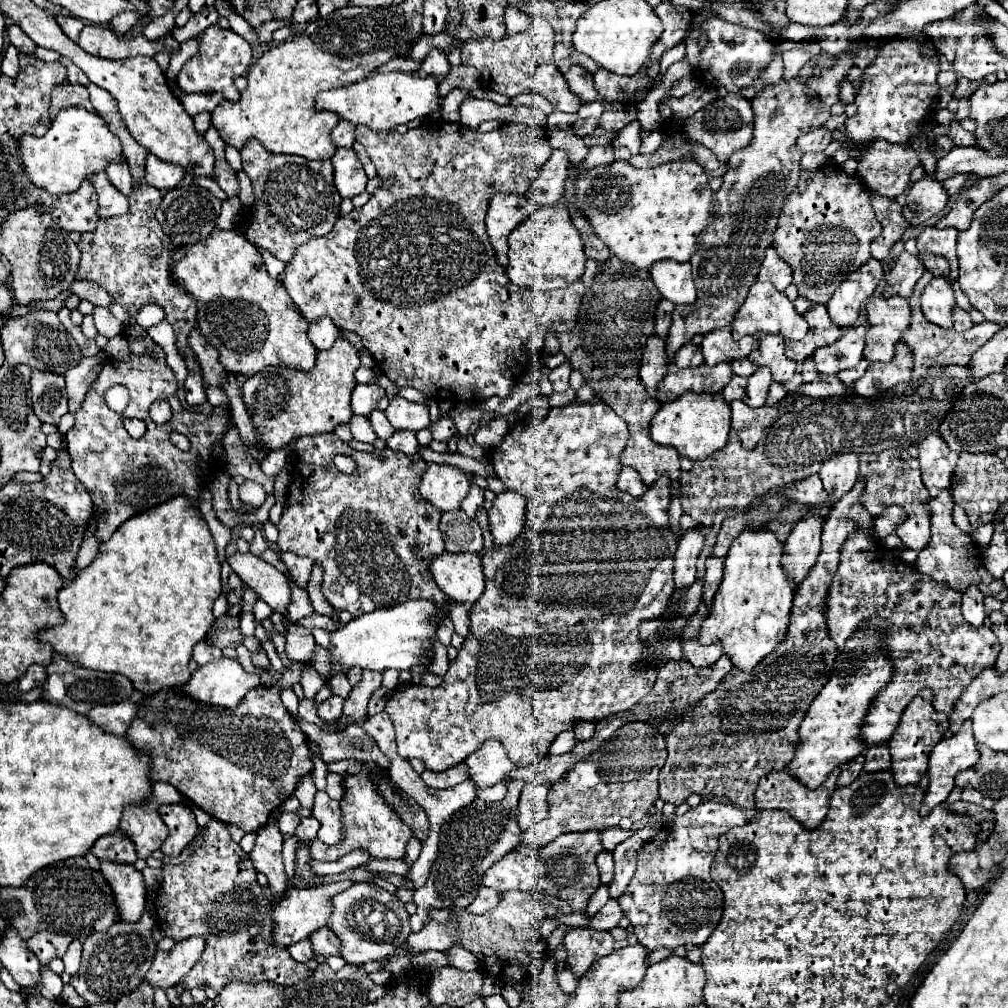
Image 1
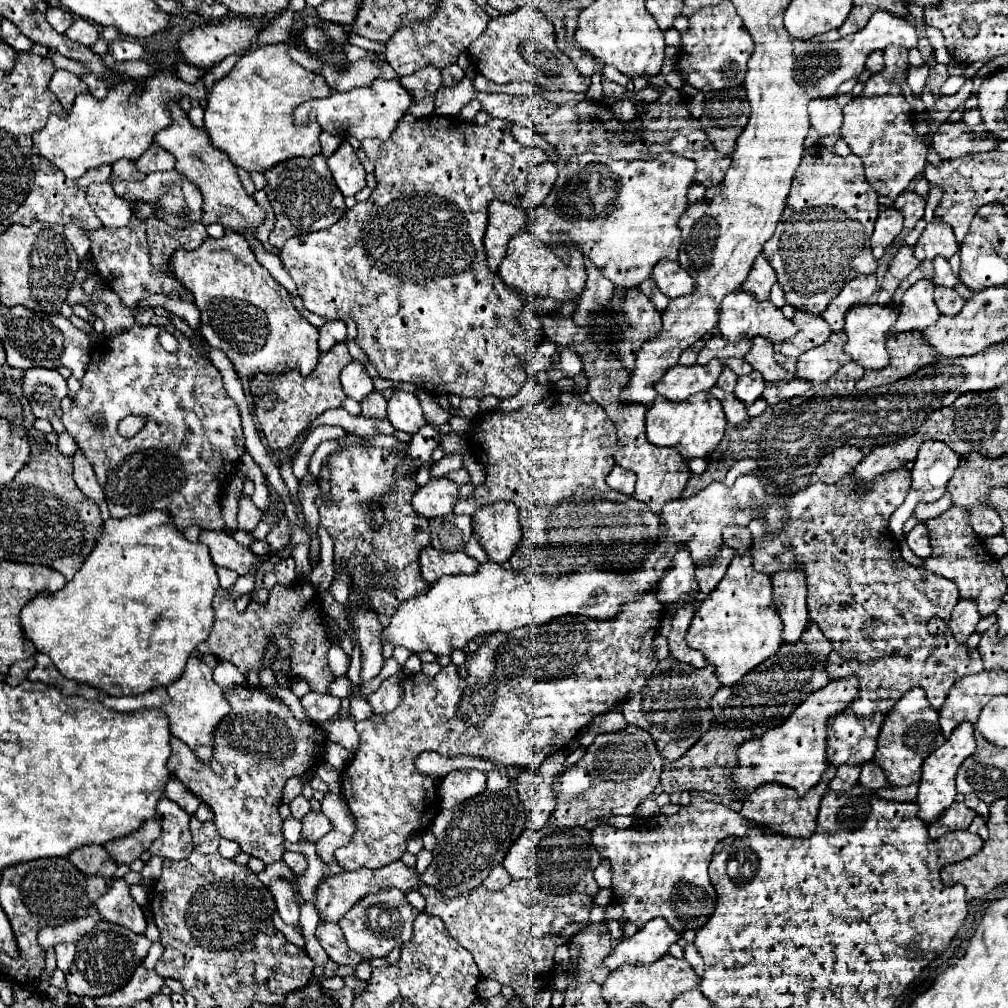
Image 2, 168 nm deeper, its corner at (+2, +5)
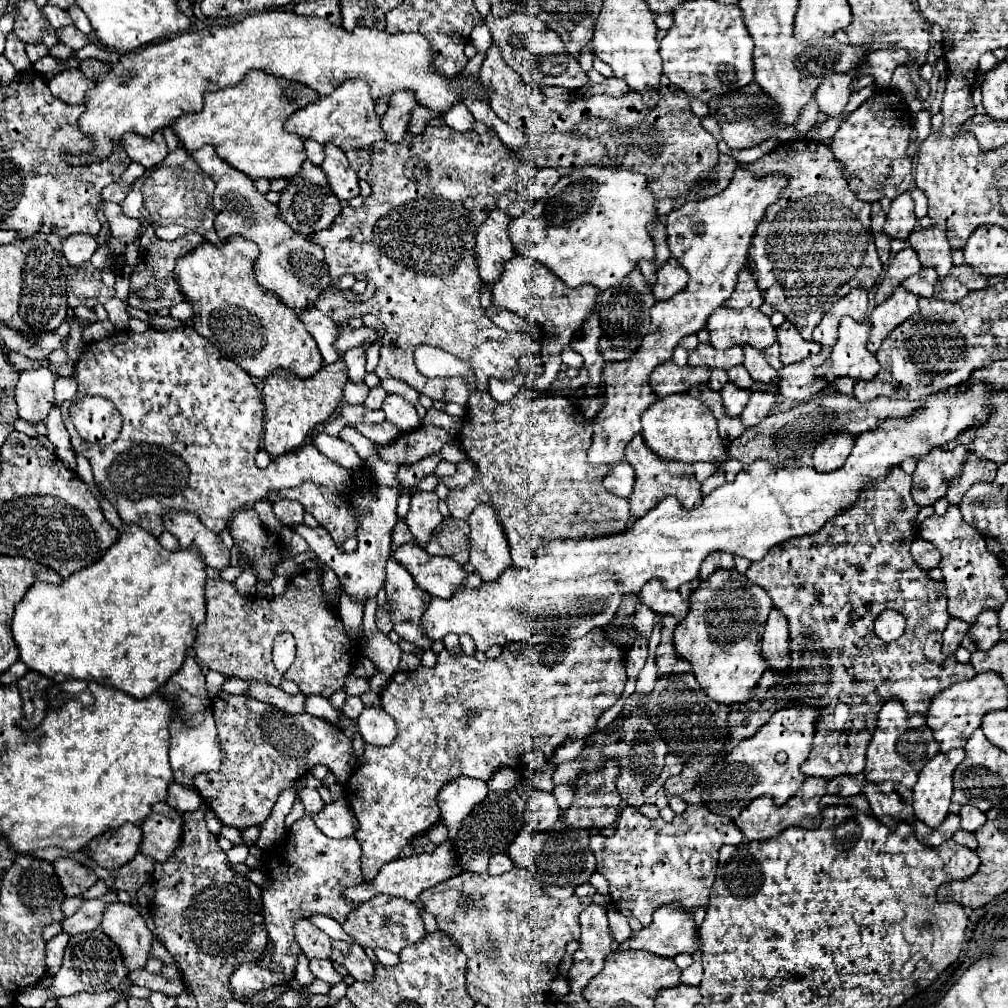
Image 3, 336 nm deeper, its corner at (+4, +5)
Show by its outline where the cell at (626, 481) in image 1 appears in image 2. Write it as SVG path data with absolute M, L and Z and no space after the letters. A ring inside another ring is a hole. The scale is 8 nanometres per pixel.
M615 465L615 469L607 475L607 485L619 493L625 493L625 495L633 495L633 489L635 489L635 473Z

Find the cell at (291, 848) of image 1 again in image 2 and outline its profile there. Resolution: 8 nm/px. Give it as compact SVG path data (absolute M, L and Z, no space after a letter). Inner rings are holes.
M289 817L283 825L283 835L289 843L299 843L301 841L301 821Z

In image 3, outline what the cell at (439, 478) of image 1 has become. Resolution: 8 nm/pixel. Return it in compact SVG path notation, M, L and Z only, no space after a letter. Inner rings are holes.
M415 491L411 497L411 507L405 517L405 523L419 547L425 547L429 543L433 529L443 521L443 515L437 511L437 501L439 499L435 493L423 491Z

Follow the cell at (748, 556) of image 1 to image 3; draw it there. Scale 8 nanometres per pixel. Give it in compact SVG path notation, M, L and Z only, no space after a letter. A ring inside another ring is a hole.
M717 569L695 587L689 603L691 607L685 621L681 621L673 633L675 653L693 665L691 673L709 699L723 705L751 701L751 691L765 673L761 629L765 629L769 609L773 607L771 597L735 569Z

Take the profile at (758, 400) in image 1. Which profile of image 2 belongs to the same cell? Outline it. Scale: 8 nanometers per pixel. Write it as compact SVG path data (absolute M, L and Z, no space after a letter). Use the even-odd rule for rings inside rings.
M751 371L749 375L739 377L737 387L735 387L735 397L741 399L745 405L751 405L755 399L759 399L763 389L765 389L763 377L759 377L759 373Z

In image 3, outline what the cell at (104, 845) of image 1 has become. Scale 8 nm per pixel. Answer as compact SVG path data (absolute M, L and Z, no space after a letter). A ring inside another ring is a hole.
M59 857L53 863L53 869L61 881L61 887L65 889L65 897L79 897L91 885L97 883L97 875L91 875L89 867L73 863L71 859L65 857Z

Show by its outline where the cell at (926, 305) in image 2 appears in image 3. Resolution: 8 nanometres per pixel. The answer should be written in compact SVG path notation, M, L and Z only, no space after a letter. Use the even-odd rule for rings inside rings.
M901 285L893 291L893 295L877 305L869 317L871 323L871 335L869 335L869 345L867 349L875 353L881 345L881 341L897 327L901 325L907 317L919 313L919 297L905 291Z

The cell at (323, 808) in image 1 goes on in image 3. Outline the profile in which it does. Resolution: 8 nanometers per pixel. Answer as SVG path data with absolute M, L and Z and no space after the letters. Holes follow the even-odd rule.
M305 811L301 821L295 821L293 827L287 829L287 835L277 847L263 851L263 865L269 885L261 889L261 903L269 941L265 953L255 963L245 963L231 975L231 991L235 999L249 999L253 993L271 989L275 985L289 985L289 981L295 977L295 965L301 953L293 933L297 919L329 915L335 921L347 921L347 915L357 909L357 905L353 905L353 901L345 901L345 889L365 883L359 861L361 847L357 839L339 841L325 837L313 823L313 813L309 811Z

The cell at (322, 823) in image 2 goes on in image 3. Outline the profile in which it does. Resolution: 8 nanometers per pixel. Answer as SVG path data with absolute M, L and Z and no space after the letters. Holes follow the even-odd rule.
M339 799L333 801L331 805L323 807L321 813L315 815L315 825L333 839L345 839L345 837L353 837L355 829L357 829L357 819L353 817L347 799Z

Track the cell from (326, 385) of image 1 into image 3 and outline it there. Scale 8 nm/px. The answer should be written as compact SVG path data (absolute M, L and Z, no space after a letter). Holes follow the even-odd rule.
M343 361L323 365L313 377L301 379L289 369L277 369L263 383L263 405L265 405L265 431L263 449L271 457L285 455L303 445L309 431L325 423L343 401L343 385L347 381L347 369Z

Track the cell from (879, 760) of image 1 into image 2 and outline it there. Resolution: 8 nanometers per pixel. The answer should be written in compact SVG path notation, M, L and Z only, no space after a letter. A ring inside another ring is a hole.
M867 761L867 765L861 765L861 777L859 783L871 789L879 789L879 787L887 787L887 779L883 769L879 769L879 765L875 765L875 761Z

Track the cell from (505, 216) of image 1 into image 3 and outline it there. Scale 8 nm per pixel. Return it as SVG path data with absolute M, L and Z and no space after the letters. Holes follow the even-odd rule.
M495 209L477 231L475 261L479 267L479 277L485 285L493 285L501 277L505 261L515 255L507 231L509 221L511 219L501 209Z

